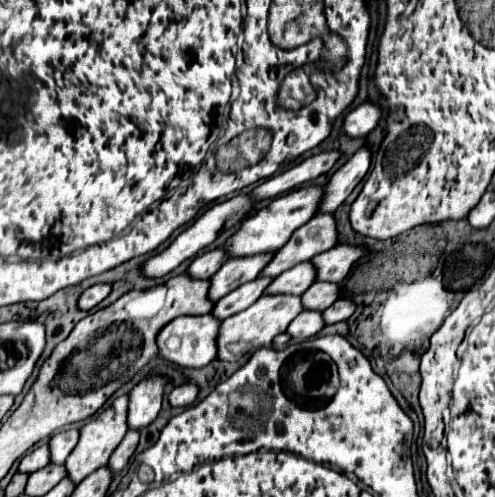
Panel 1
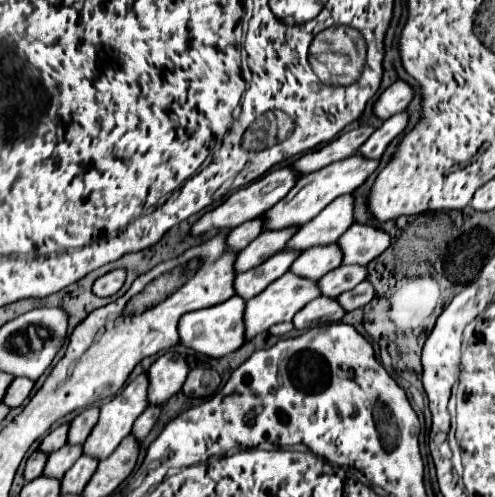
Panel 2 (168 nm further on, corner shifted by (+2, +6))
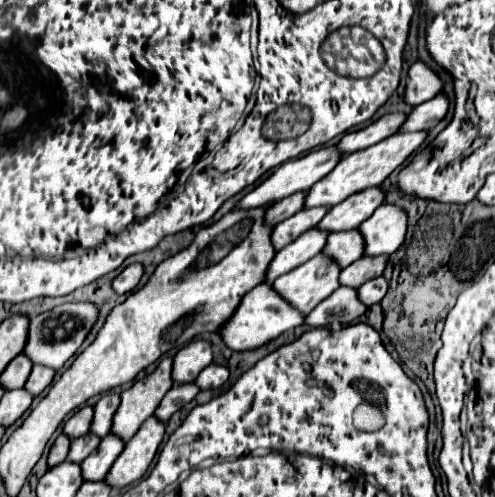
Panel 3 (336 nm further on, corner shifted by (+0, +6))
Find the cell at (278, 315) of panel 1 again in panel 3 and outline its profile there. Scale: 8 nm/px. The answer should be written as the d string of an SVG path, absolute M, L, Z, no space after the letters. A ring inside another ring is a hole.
M323 252L297 266L273 282L273 288L303 314L309 314L319 302L331 296L339 284L341 266Z

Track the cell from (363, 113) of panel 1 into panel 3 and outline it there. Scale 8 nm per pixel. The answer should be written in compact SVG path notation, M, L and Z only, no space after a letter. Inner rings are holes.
M415 62L409 68L409 74L411 74L411 80L405 90L405 100L411 106L423 104L443 90L445 80L437 72L433 72L425 62Z

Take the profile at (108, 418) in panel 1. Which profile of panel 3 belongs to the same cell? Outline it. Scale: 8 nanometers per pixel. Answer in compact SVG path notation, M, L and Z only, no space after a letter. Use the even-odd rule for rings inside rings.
M165 356L153 374L137 380L131 388L121 392L121 406L113 418L113 434L121 436L121 440L129 440L135 436L139 426L153 416L163 396L171 390L173 378L173 356Z

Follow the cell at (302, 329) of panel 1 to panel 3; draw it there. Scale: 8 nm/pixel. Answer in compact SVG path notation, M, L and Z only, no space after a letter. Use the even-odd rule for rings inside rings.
M341 286L329 298L325 298L311 314L307 314L305 324L309 326L329 326L339 320L341 324L351 324L359 316L363 316L367 306L359 300L357 288Z

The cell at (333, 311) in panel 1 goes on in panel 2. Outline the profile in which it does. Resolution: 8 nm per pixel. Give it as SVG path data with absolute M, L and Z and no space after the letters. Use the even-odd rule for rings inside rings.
M365 280L365 282L357 284L353 290L347 290L341 296L337 296L337 302L343 308L347 308L347 312L351 312L351 310L363 308L367 302L371 302L371 298L373 298L373 286Z

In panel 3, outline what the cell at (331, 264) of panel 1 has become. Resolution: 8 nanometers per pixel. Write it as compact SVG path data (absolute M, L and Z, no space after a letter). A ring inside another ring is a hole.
M383 204L359 226L365 238L365 256L393 254L407 236L407 216L401 206Z

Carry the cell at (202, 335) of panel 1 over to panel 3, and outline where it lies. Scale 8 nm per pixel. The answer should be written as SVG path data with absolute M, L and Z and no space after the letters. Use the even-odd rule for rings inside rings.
M261 284L255 286L249 294L245 294L239 308L231 316L229 324L225 324L219 332L231 350L253 350L275 340L283 332L301 326L303 322L305 322L303 312L297 312L297 308L293 308L285 298L277 294L275 288L271 288L271 284Z

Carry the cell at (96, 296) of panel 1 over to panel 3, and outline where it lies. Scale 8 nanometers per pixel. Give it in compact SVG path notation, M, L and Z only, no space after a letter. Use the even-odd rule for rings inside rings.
M131 264L127 266L113 282L113 288L119 292L119 294L129 294L137 288L139 280L143 278L143 264Z

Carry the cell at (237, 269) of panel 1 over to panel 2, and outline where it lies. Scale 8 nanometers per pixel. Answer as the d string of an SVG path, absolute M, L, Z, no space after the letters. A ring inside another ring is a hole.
M285 228L285 230L263 230L243 252L235 258L235 274L247 272L249 268L255 268L263 264L267 258L271 258L275 252L283 250L289 238L295 234L297 228Z

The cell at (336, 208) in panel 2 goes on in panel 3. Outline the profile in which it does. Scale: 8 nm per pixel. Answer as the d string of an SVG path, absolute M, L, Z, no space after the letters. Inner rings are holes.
M379 186L363 190L363 192L357 192L357 194L349 196L347 200L343 200L341 204L333 206L317 228L327 230L327 232L339 232L339 230L357 228L383 202L385 202L385 192Z

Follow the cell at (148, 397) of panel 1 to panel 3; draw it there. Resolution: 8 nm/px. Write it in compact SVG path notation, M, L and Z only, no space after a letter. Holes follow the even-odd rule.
M193 340L175 354L173 380L177 384L195 382L199 372L213 362L213 346L207 340Z

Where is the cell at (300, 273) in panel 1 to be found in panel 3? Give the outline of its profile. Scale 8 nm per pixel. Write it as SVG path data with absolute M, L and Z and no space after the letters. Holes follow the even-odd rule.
M355 228L349 232L331 232L323 252L345 268L363 256L363 248L365 248L365 240L361 240L361 232L357 232Z

